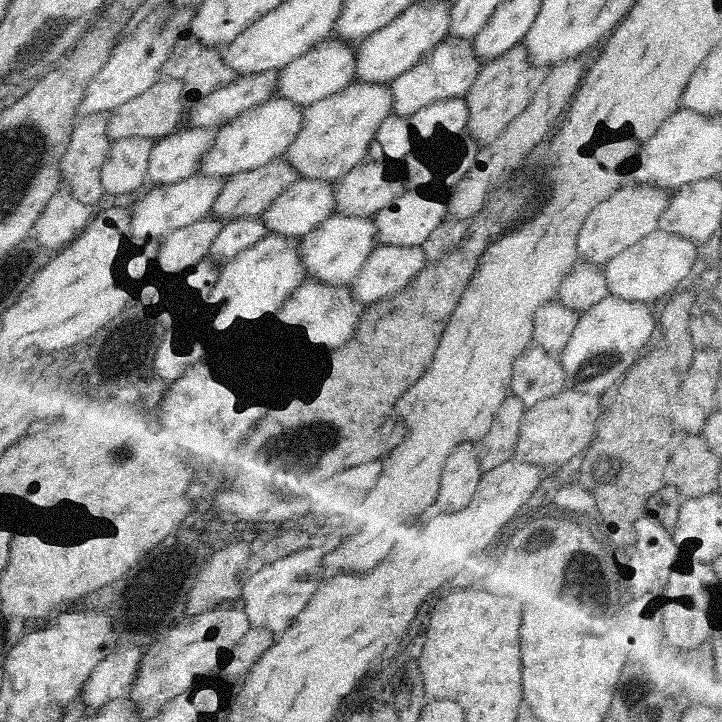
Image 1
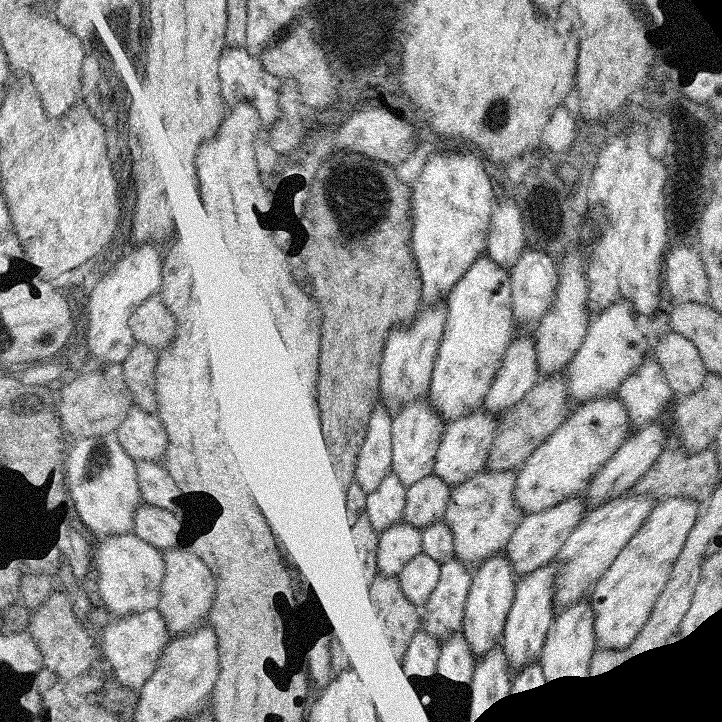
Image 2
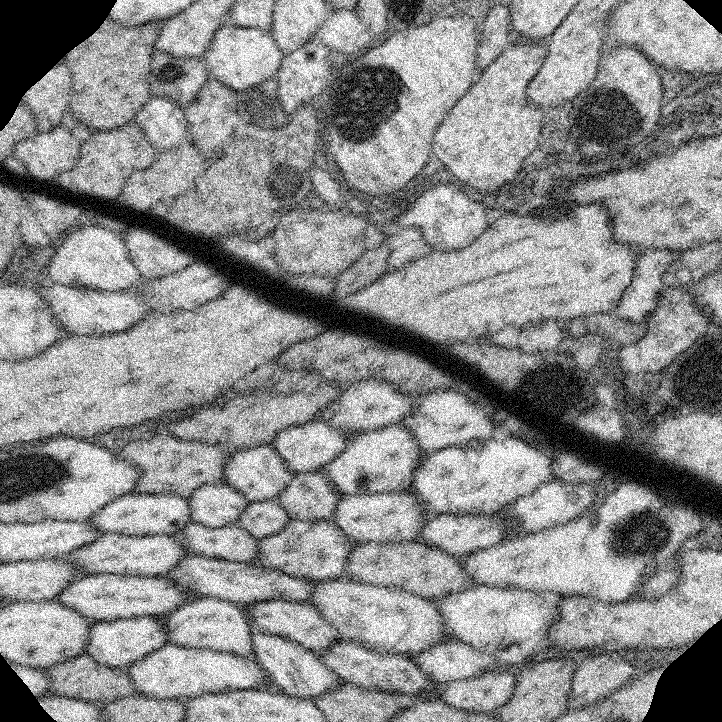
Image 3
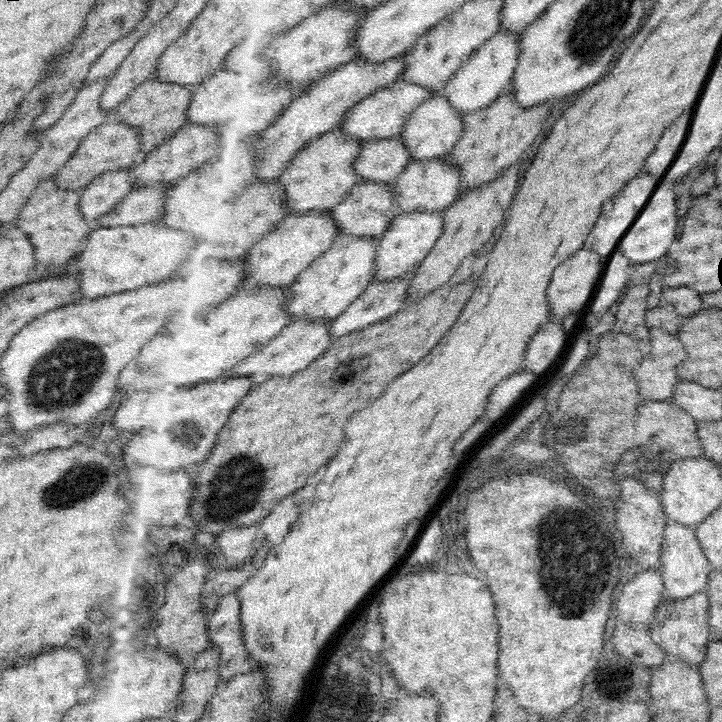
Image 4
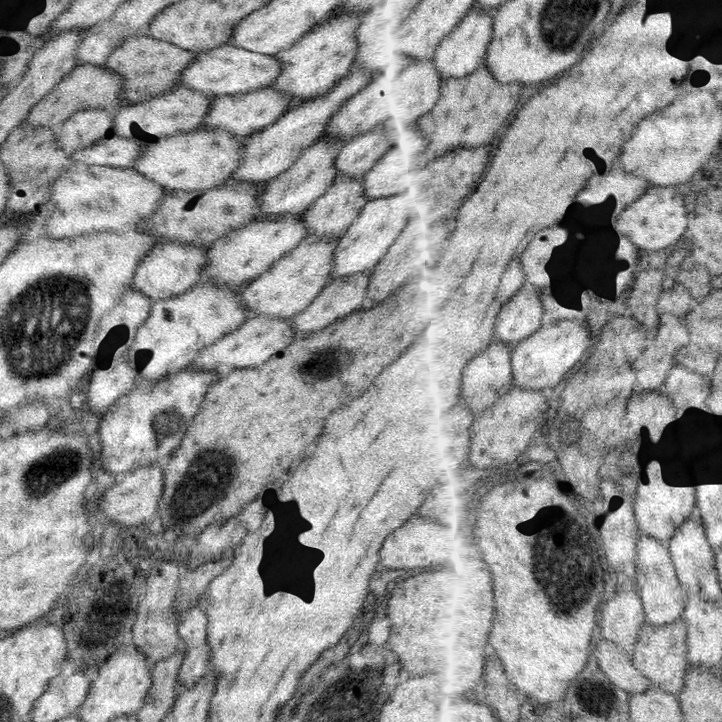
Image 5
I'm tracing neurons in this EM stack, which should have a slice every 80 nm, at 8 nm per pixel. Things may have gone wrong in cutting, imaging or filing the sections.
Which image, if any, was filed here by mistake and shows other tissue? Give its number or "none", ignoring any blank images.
none

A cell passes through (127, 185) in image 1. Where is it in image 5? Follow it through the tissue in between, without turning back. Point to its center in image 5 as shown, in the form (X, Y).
(87, 127)

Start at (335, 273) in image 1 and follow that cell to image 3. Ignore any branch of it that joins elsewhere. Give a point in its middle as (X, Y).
(390, 459)

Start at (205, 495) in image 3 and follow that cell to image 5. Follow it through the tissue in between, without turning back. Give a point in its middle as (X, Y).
(416, 91)

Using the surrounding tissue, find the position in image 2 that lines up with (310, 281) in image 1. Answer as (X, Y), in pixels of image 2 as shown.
(414, 413)

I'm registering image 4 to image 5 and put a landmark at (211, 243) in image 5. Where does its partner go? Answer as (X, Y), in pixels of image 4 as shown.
(230, 263)

